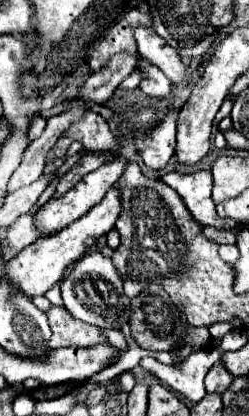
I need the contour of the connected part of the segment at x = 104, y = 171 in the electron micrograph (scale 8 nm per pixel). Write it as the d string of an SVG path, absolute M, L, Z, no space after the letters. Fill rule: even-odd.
M115 157L115 159L107 161L105 165L101 165L99 169L87 173L73 189L69 189L69 191L65 193L65 197L47 201L47 203L35 213L35 223L37 223L37 227L43 231L43 235L51 235L51 233L55 233L55 231L61 231L61 229L67 227L69 223L73 223L73 221L77 221L79 217L83 217L93 205L97 205L97 203L103 199L103 195L109 191L109 187L119 181L119 177L123 175L127 163L129 163L127 159Z

